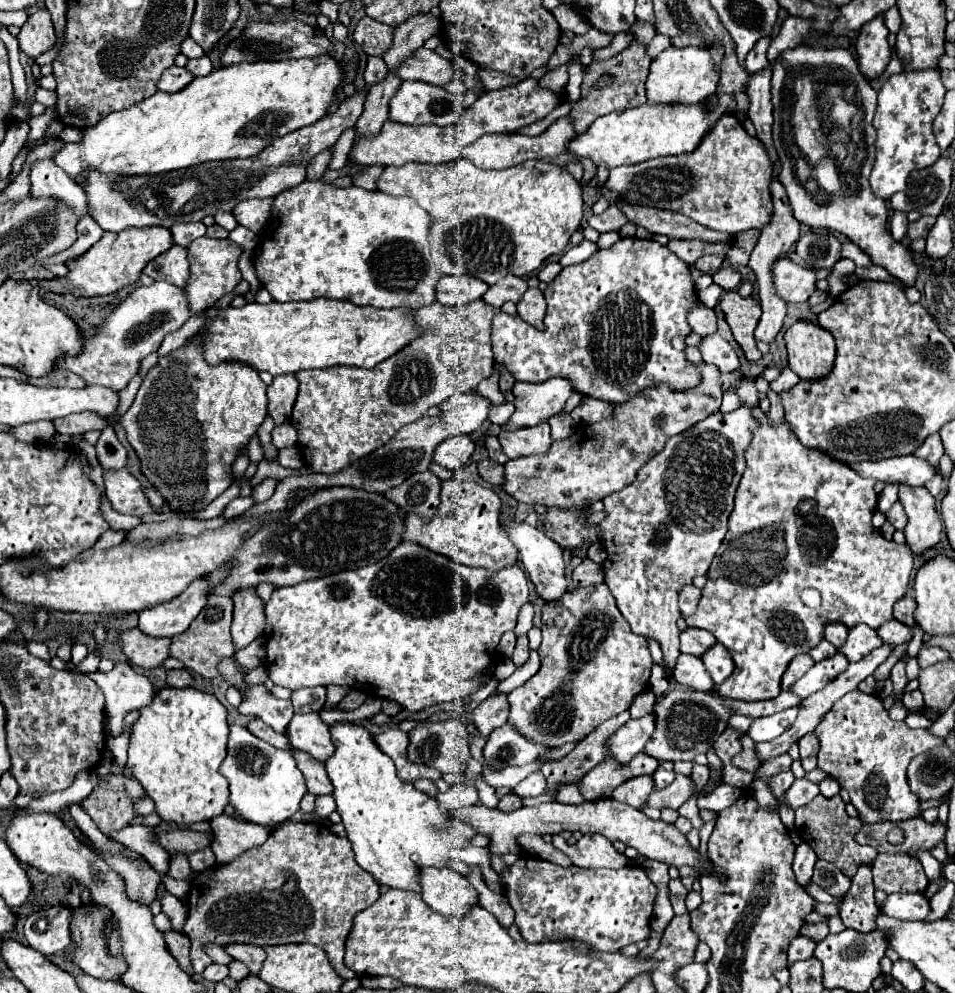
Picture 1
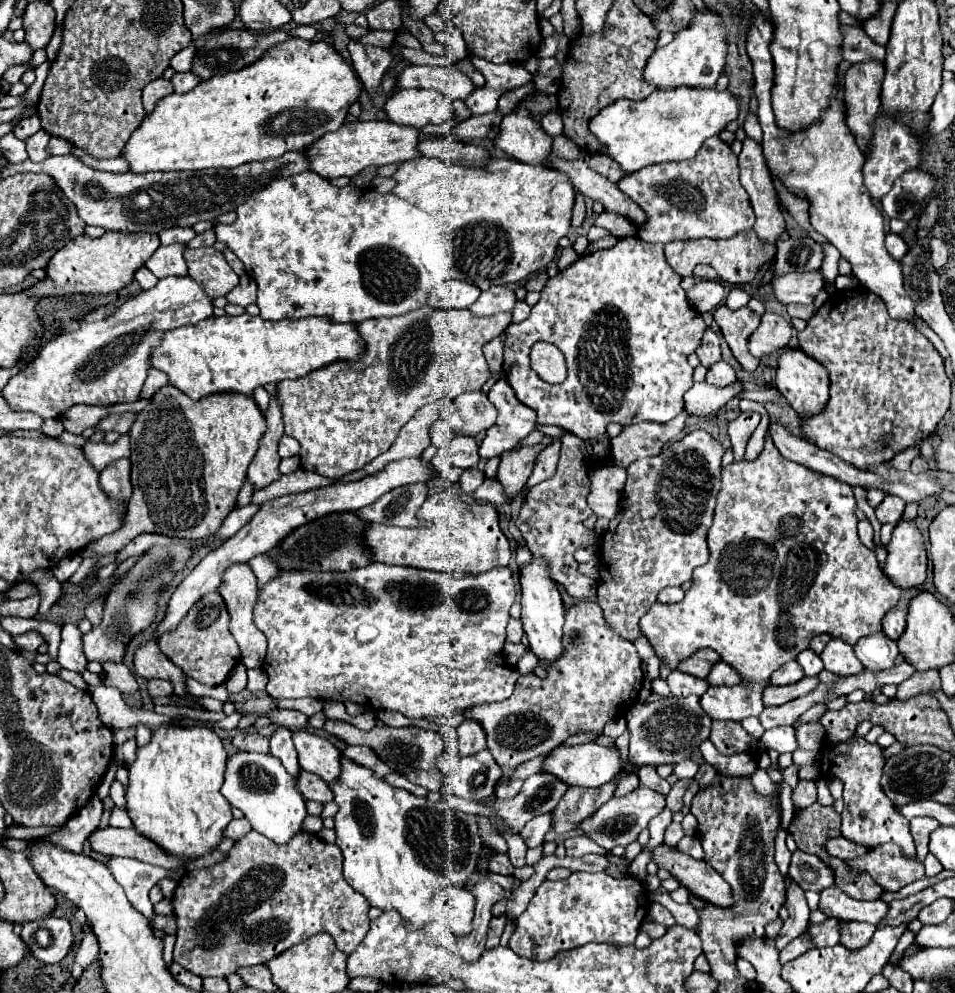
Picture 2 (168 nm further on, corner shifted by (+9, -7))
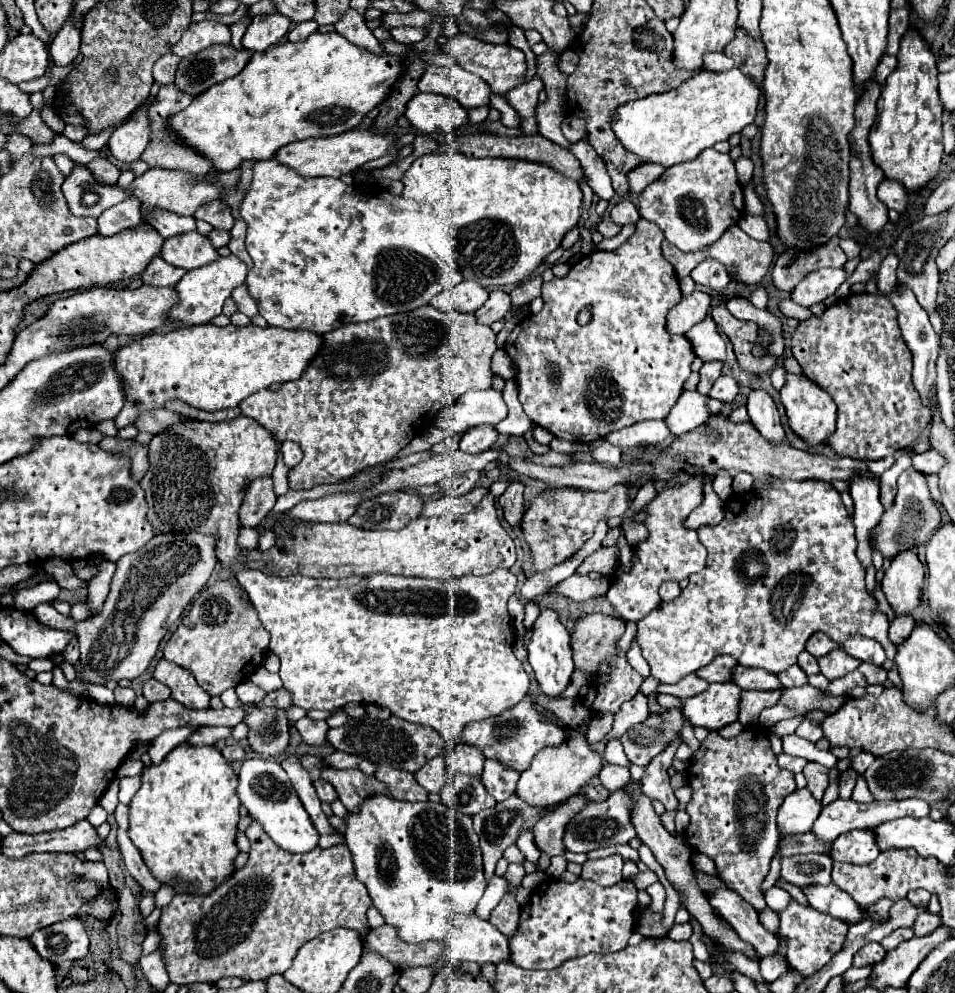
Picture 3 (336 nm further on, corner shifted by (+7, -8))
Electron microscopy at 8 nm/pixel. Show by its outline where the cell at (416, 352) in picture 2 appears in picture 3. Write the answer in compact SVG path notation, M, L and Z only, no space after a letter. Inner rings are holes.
M422 306L422 308L416 308L412 312L394 314L394 316L386 316L386 318L376 318L376 320L362 322L362 324L346 324L342 328L336 328L334 332L322 334L322 348L310 360L306 372L298 380L284 382L280 386L280 390L276 390L276 392L260 390L260 392L248 396L246 400L240 402L240 410L242 410L244 416L248 416L248 418L256 420L260 426L264 426L276 440L280 440L280 442L292 440L302 448L302 452L304 452L302 462L288 472L288 484L290 484L292 490L310 490L318 484L338 484L338 482L350 480L354 474L358 474L362 470L368 470L368 468L372 468L376 464L382 464L384 460L390 460L392 456L396 456L404 446L408 446L412 442L414 436L424 432L426 422L429 422L429 426L431 426L430 420L433 420L434 424L436 414L440 410L450 408L458 400L458 396L462 396L464 392L490 388L490 382L492 382L491 359L492 354L496 352L496 348L498 348L496 346L496 334L490 330L490 326L478 324L474 314L440 312L434 306Z

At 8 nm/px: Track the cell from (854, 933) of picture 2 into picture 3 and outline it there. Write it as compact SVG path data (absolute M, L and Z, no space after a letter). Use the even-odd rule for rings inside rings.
M872 942L872 944L866 944L856 956L854 956L854 966L858 968L858 966L866 966L866 964L876 964L876 962L880 962L882 958L884 958L884 954L886 954L886 950L878 944L878 942Z

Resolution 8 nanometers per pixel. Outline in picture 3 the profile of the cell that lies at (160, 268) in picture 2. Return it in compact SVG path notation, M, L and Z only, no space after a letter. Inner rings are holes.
M186 232L182 236L172 236L164 240L160 256L178 268L194 270L200 266L206 266L214 260L218 260L216 248L210 244L208 236L202 236L200 232Z

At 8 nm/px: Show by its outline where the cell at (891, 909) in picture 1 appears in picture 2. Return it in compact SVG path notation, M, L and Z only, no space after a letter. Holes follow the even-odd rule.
M836 885L824 889L820 893L818 909L826 917L842 919L842 921L866 921L872 925L880 925L880 919L888 913L888 903L882 899L876 901L858 901L840 891Z

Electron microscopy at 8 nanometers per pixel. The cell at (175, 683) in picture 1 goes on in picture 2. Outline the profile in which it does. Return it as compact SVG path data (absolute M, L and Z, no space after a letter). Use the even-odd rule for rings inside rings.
M150 679L148 681L148 693L152 697L170 697L172 691L172 683L164 681L164 679Z

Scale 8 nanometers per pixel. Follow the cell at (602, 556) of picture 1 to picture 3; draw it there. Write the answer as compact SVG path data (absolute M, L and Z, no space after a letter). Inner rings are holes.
M576 572L562 583L548 590L558 592L577 602L583 602L598 595L605 594L610 587L610 581L605 576L591 580L588 576L580 576Z

